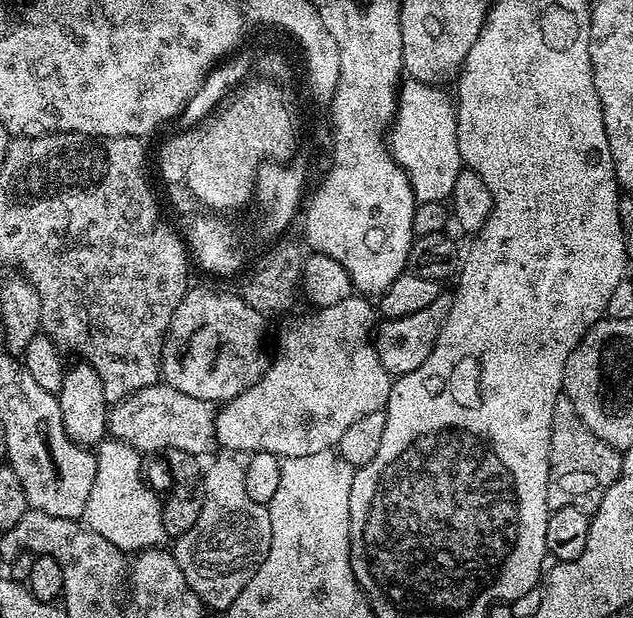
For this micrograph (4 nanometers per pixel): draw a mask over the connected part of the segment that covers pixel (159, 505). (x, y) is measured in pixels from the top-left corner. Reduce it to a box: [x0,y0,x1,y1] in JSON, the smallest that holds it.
[82,440,168,552]

